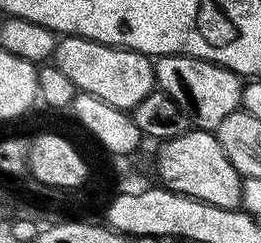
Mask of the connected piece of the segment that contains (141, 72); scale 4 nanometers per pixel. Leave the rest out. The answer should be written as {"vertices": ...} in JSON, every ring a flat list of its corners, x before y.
{"vertices":[[63,36,56,41,53,64,61,68,61,73,73,80,76,91,80,94,97,96,97,100,105,100,105,104,113,104,113,108,130,111,145,96,149,96,151,90,156,89,155,63,148,55,136,50,126,50,123,46,106,46,103,42,94,42,88,38,76,38,74,36]]}

